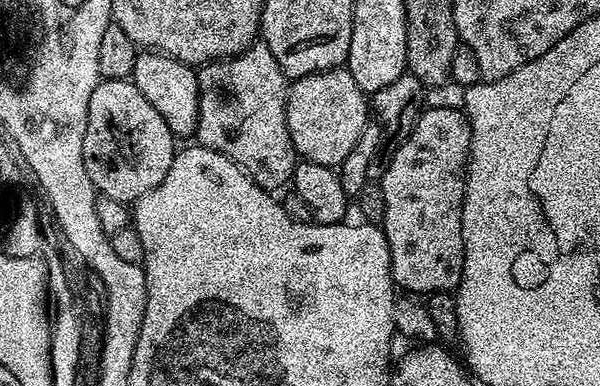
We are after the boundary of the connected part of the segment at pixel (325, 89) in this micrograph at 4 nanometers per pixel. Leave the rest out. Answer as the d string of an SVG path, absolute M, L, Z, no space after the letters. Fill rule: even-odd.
M346 67L314 72L290 81L287 89L289 138L303 160L335 168L357 146L357 138L361 138L361 130L365 130L368 122L368 97L353 82Z

